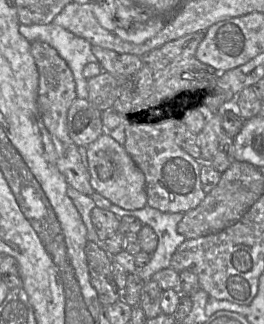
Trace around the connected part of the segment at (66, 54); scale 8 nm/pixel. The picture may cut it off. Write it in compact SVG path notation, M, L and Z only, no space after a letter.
M20 23L19 31L30 43L41 41L52 46L72 71L77 97L88 98L88 80L83 75L83 69L86 64L98 62L98 60L92 52L92 45L86 39L54 23L46 25Z

